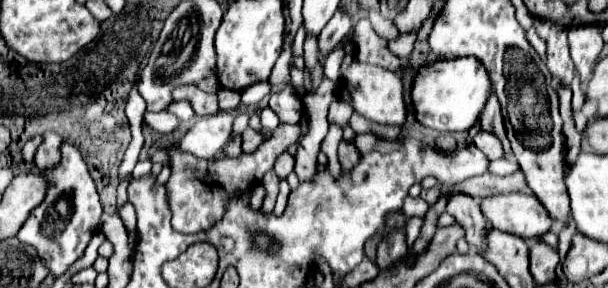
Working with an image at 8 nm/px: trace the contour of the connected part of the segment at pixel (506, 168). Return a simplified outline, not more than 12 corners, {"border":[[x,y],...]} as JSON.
{"border":[[514,158],[490,162],[488,172],[508,176],[518,168]]}

